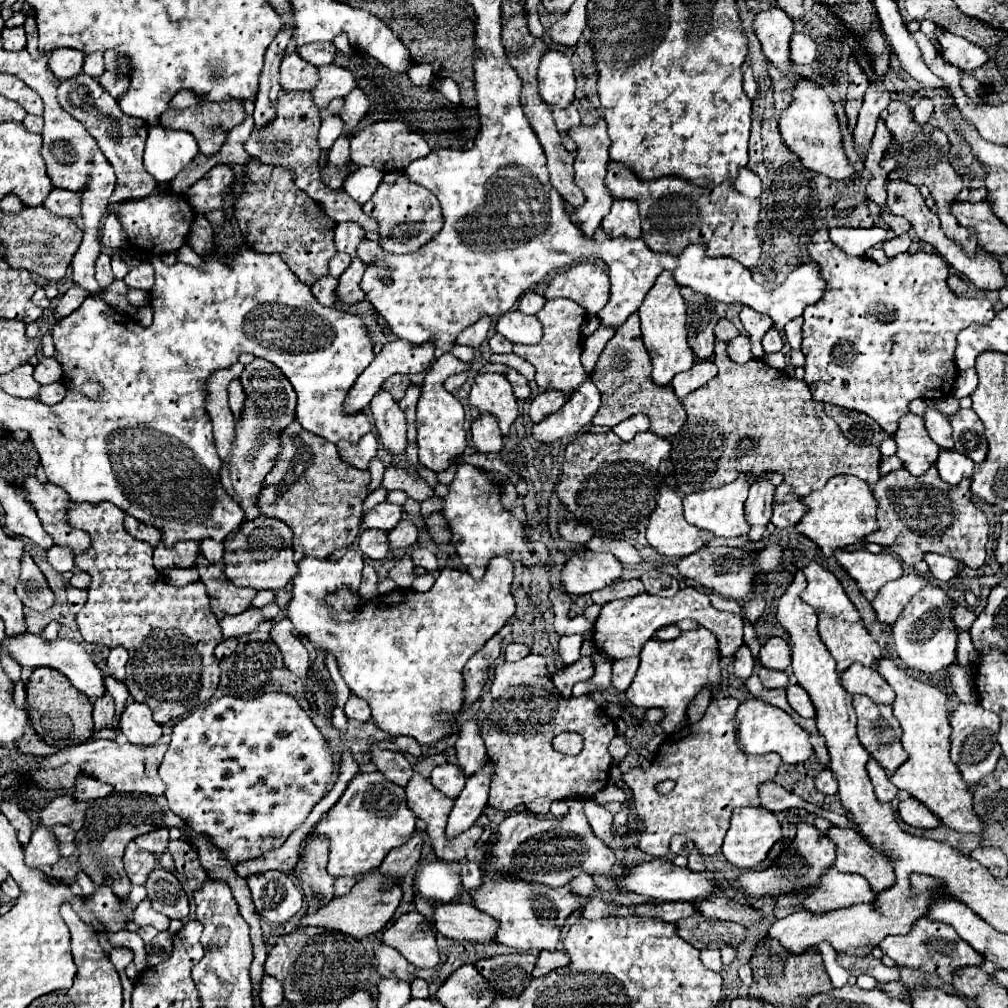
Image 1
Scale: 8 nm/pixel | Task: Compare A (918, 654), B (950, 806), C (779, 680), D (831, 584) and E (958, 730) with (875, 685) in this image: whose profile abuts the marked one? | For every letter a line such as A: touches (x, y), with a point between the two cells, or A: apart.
A: apart
B: touches (887, 683)
C: apart
D: touches (855, 663)
E: apart

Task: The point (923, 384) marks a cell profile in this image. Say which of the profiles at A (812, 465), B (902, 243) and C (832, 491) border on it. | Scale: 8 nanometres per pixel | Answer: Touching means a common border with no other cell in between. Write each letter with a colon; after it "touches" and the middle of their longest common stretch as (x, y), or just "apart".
A: touches (811, 393)
B: touches (898, 254)
C: apart

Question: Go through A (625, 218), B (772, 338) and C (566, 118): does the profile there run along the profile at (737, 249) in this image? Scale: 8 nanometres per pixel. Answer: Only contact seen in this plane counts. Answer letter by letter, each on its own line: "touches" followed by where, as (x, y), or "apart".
A: touches (637, 208)
B: apart
C: apart

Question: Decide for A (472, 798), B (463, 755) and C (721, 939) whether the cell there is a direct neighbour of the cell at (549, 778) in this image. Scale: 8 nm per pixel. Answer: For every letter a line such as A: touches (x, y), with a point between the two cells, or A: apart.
A: touches (491, 780)
B: touches (483, 741)
C: apart

